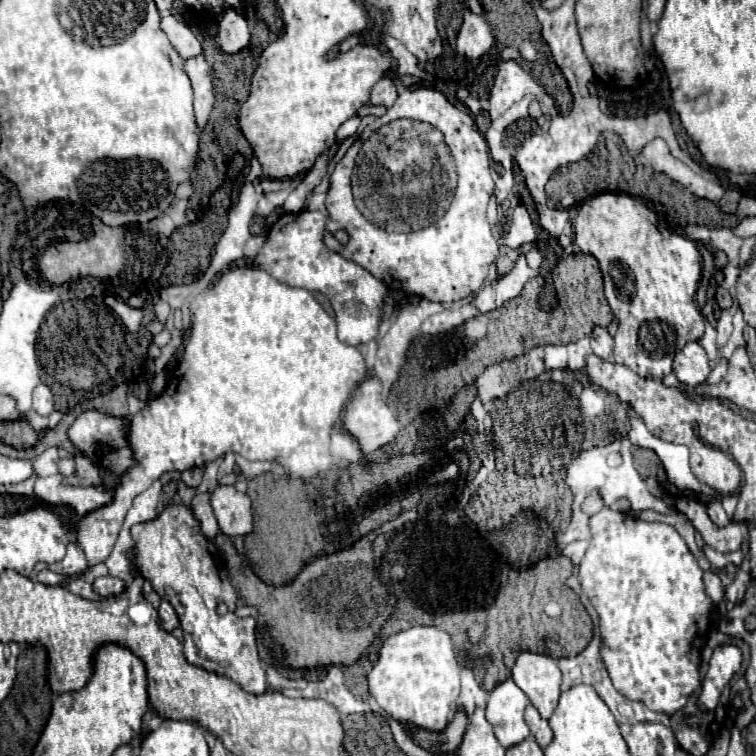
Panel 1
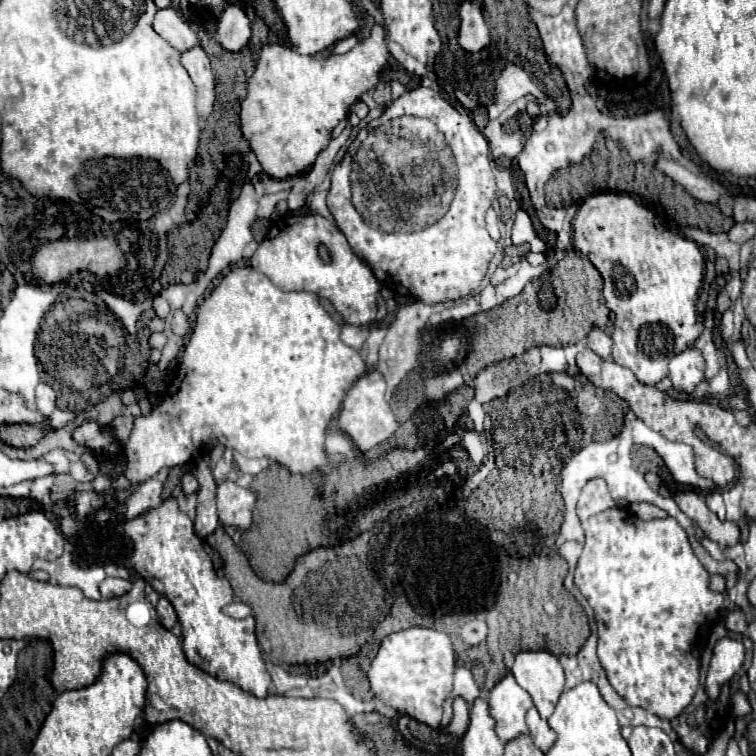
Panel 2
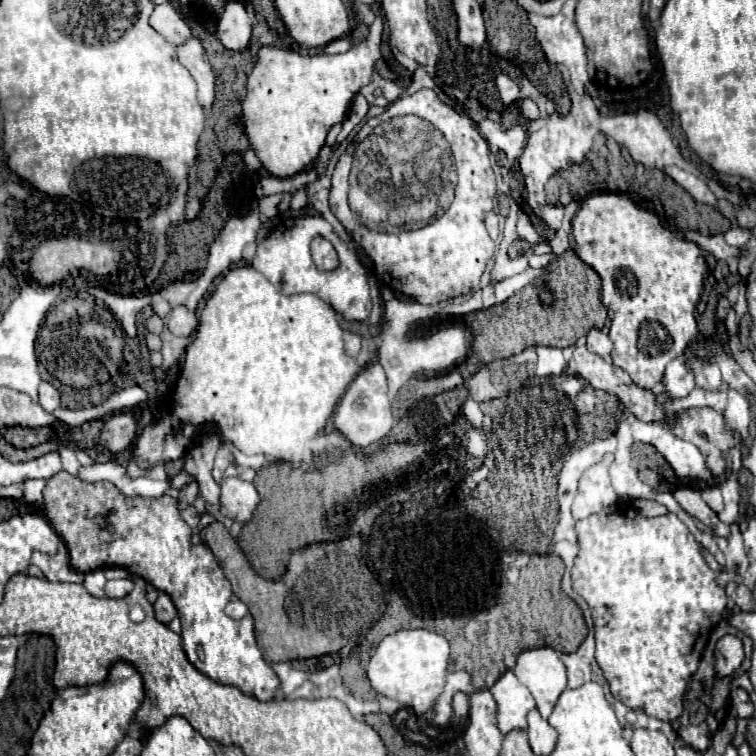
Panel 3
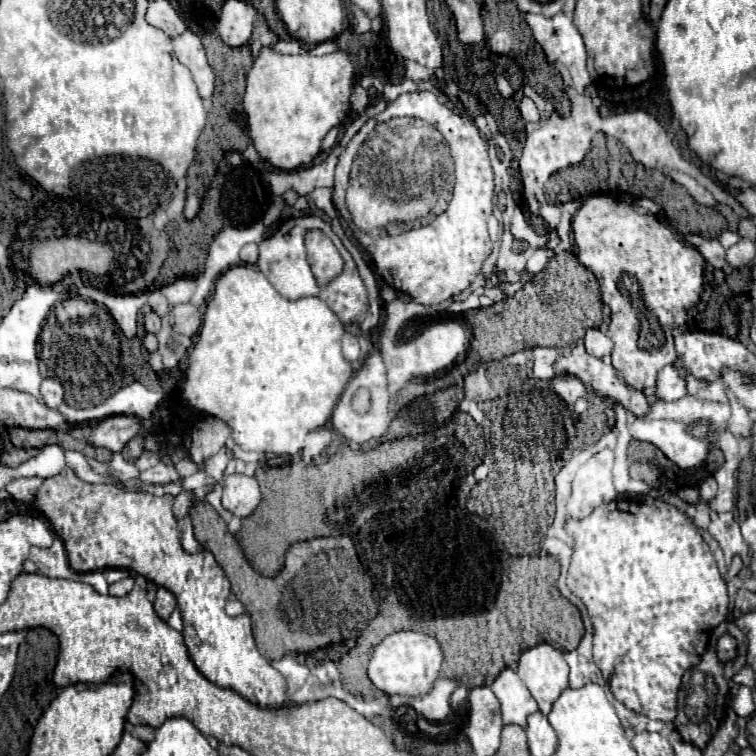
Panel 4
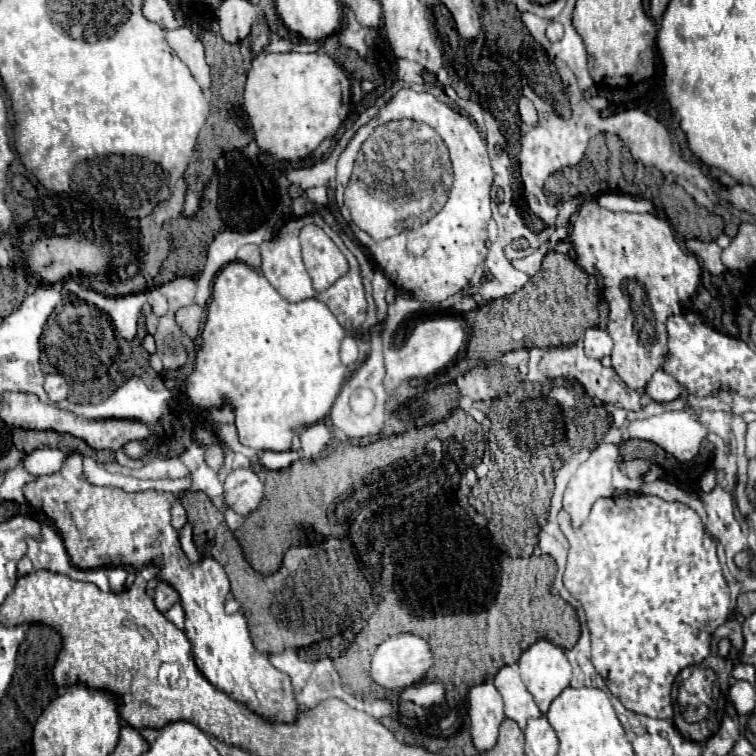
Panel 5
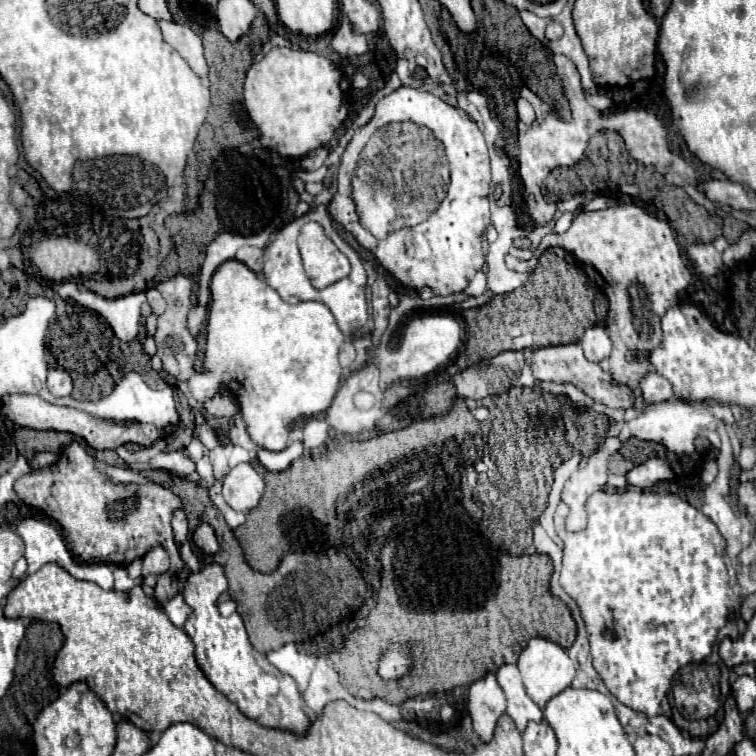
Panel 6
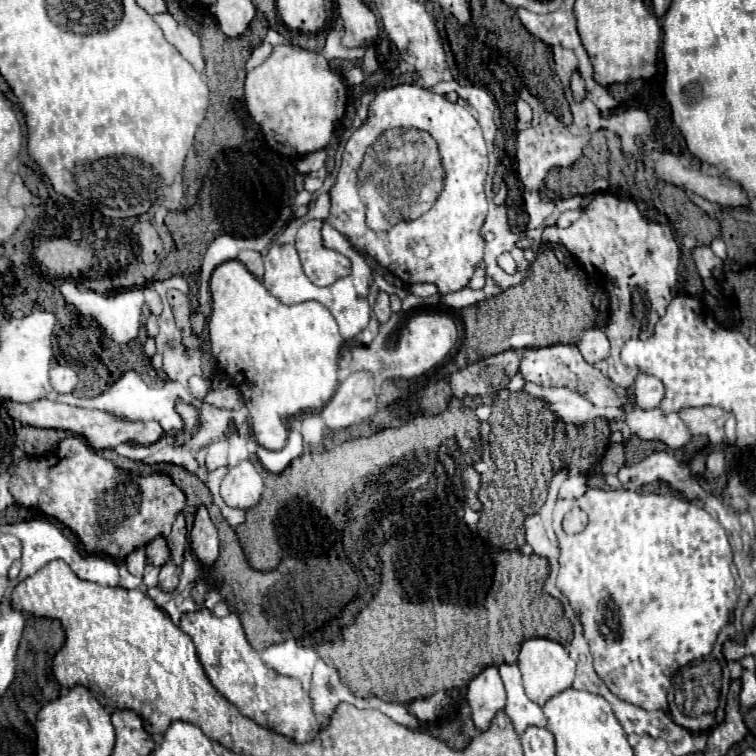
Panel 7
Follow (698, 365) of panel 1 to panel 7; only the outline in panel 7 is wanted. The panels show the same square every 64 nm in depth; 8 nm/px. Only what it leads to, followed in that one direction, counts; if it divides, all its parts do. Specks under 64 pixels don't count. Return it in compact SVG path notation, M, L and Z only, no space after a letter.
M640 374L636 378L636 384L634 384L634 394L636 394L636 406L640 406L640 408L656 408L664 398L666 388L656 376Z

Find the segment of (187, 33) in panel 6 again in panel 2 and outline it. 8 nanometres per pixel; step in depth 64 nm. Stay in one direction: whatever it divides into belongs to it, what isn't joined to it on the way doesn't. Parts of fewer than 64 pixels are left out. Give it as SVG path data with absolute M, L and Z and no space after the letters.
M196 46L192 48L192 52L182 54L182 66L188 70L198 90L198 98L196 98L198 116L200 120L206 120L214 106L214 74L210 68L210 60L206 52L200 46Z

